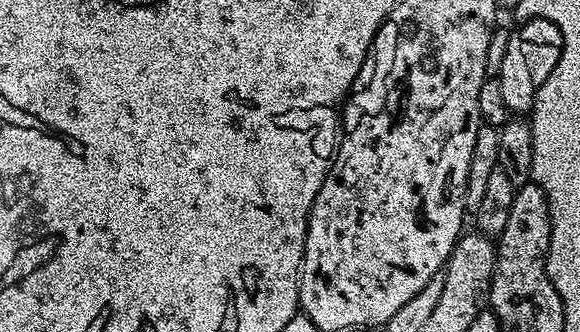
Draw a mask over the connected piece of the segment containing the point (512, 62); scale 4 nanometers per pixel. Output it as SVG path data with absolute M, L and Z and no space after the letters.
M526 20L518 23L510 31L507 51L503 53L503 66L499 66L496 80L499 90L503 93L503 102L507 102L507 110L511 114L532 113L533 103L537 100L538 81L533 80L533 72L544 74L550 72L561 53L561 31L555 22L546 20Z

